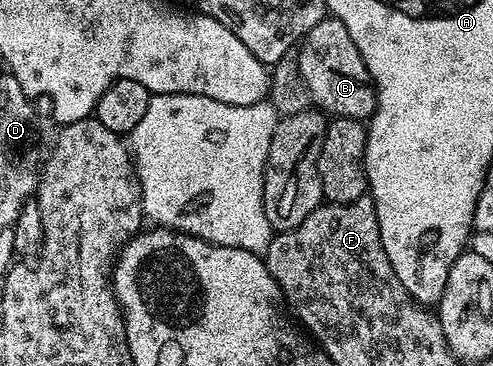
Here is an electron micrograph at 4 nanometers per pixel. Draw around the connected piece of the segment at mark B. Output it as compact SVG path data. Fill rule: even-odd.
M327 17L321 19L316 25L312 25L310 32L298 44L296 54L300 65L300 77L304 77L304 85L308 85L308 93L317 110L339 119L369 120L378 105L374 81L370 78L368 69L364 65L364 57L360 57L360 49L356 49L356 41L352 41L352 37L348 37L348 29L344 29L344 25L339 19Z

